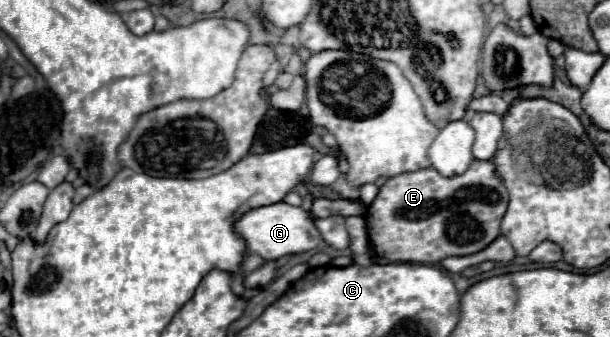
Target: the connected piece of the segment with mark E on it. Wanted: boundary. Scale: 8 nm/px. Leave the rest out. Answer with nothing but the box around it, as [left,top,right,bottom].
[366,160,508,264]

